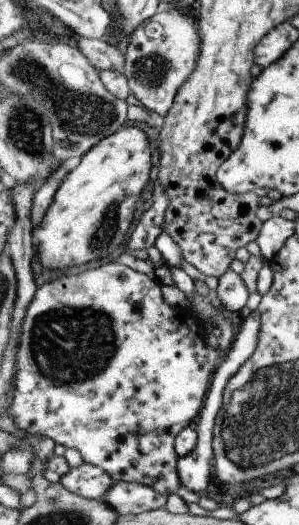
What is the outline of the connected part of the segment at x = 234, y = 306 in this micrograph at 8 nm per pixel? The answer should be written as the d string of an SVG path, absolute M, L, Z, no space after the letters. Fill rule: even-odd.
M231 268L218 279L218 287L215 291L223 308L226 308L226 313L232 317L237 317L240 310L247 306L251 295L242 275Z

